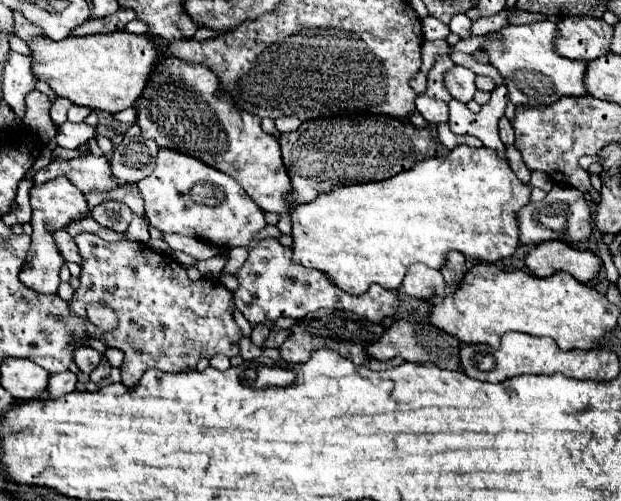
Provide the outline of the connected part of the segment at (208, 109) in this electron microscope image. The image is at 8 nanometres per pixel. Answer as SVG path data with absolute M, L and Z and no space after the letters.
M166 60L166 66L158 68L154 72L152 80L148 82L148 88L144 90L144 96L140 96L140 100L136 102L138 124L140 124L140 130L142 130L142 136L156 140L156 144L162 146L162 148L176 148L180 152L188 152L190 156L196 156L196 158L204 160L206 164L216 166L218 170L226 172L228 176L232 176L234 180L240 182L244 192L264 212L282 214L280 222L278 222L278 228L280 228L282 234L290 234L292 232L290 214L292 214L296 204L286 200L286 196L292 192L292 182L290 182L290 176L288 176L288 172L284 168L284 162L282 162L278 138L268 136L260 128L258 116L242 112L228 98L218 96L218 92L220 92L220 82L206 66L194 66L194 64L186 64L186 62L180 62L180 60Z

